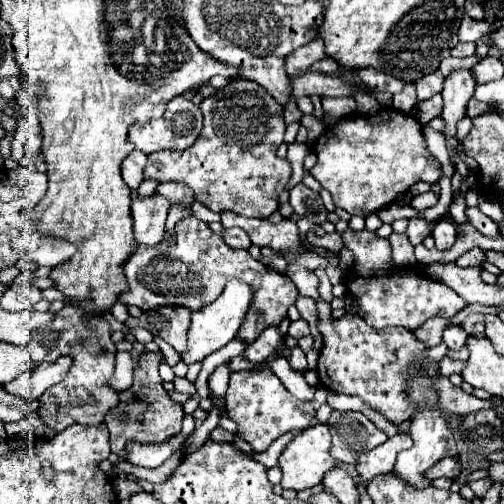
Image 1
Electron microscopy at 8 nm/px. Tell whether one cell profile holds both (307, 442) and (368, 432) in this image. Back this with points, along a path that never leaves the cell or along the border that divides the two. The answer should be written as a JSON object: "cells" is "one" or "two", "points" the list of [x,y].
{"cells":"two","points":[[327,423],[330,426],[332,436],[331,454],[334,455],[334,457],[338,460],[339,464]]}

